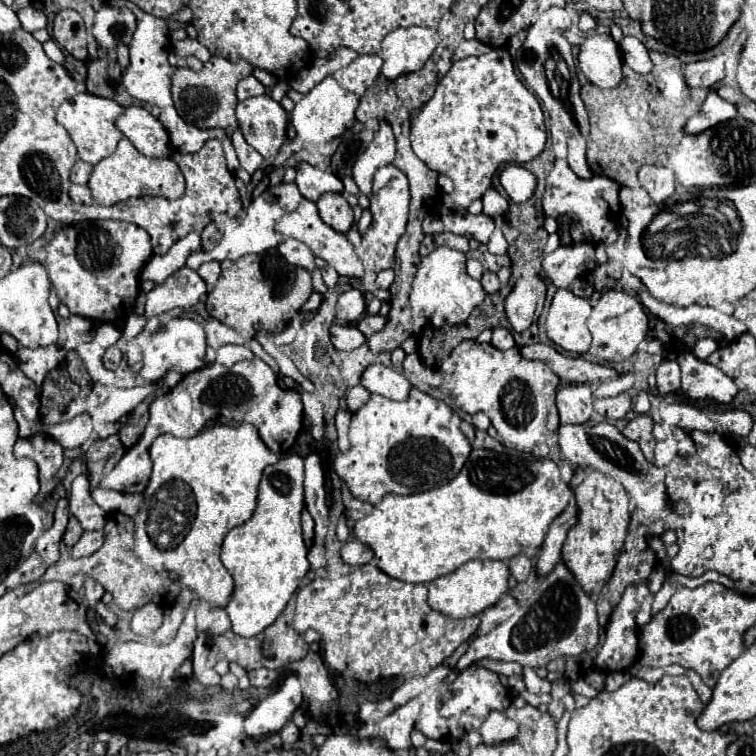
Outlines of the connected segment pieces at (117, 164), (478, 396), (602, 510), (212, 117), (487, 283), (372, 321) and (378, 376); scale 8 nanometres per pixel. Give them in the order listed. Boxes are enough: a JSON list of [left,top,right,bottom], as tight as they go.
[[87,138,185,206],[441,340,561,458],[563,468,631,594],[173,56,253,136],[481,272,501,294],[357,314,387,338],[361,364,413,400]]

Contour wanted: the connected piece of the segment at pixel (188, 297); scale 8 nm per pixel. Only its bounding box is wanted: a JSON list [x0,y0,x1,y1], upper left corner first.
[145,266,207,316]

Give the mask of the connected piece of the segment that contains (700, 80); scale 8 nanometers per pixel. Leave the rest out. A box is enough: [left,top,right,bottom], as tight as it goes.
[685,54,725,88]

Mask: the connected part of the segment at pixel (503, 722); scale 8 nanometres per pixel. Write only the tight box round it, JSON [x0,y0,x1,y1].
[479,710,519,744]

